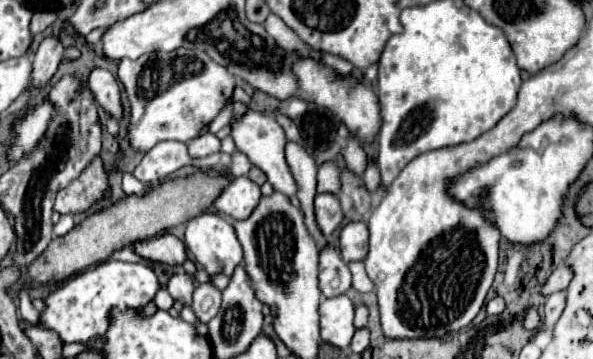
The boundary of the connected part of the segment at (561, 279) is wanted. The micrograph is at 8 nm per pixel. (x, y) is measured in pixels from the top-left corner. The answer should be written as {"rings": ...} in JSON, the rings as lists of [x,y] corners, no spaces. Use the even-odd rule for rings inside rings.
{"rings":[[[564,265],[562,267],[558,267],[558,269],[554,269],[552,271],[552,275],[546,279],[546,283],[542,285],[542,289],[540,289],[540,293],[544,295],[544,297],[548,297],[548,295],[552,295],[552,293],[556,293],[556,291],[564,291],[566,287],[568,287],[568,281],[572,279],[572,273],[568,273],[568,269],[564,269]]]}

